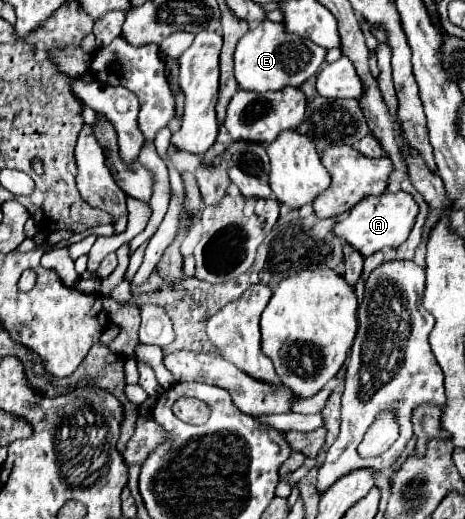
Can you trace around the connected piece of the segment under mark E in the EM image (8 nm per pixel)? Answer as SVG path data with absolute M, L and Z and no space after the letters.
M264 21L252 27L240 41L234 53L234 77L240 89L246 91L278 91L286 85L300 87L306 79L310 79L320 65L326 61L326 49L316 45L306 37L298 37L296 33L288 33L284 23Z

